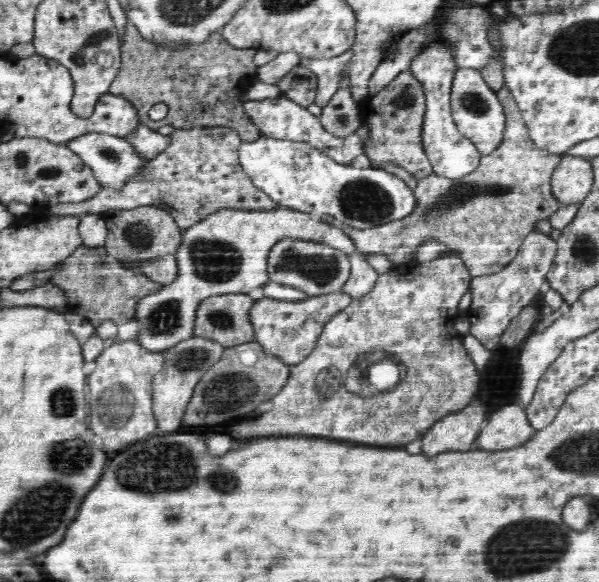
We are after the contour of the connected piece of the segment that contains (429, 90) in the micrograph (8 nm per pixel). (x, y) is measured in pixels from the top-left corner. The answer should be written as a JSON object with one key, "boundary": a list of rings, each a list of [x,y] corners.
{"boundary":[[[431,42],[410,62],[412,76],[422,84],[426,113],[423,114],[422,143],[424,151],[432,164],[433,173],[444,178],[462,178],[472,173],[479,165],[481,153],[470,140],[459,132],[451,114],[451,89],[454,73],[458,69],[450,48],[442,47],[441,42]]]}

